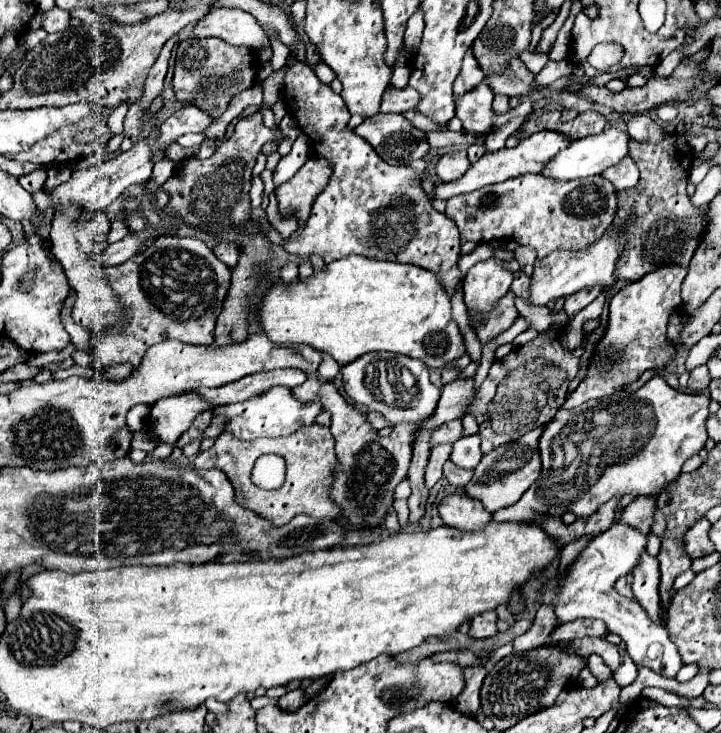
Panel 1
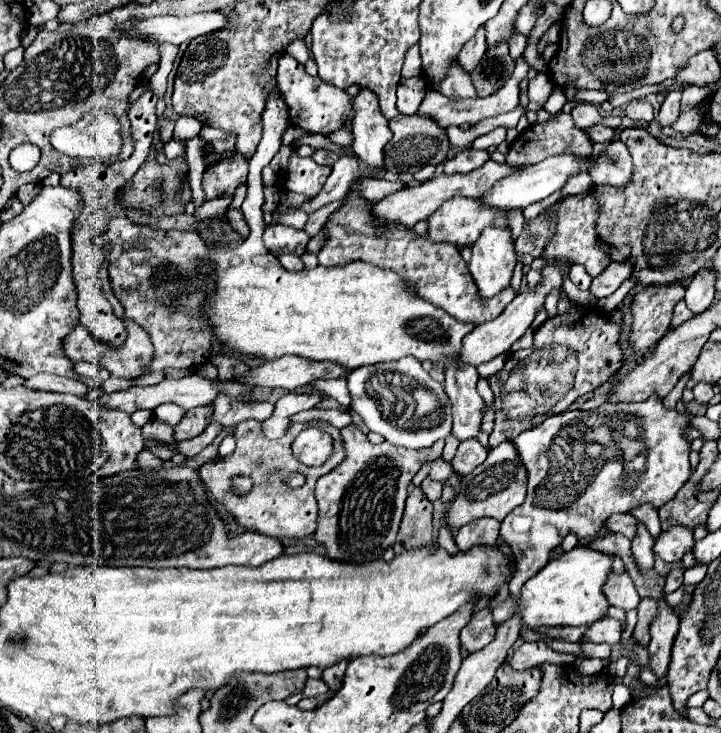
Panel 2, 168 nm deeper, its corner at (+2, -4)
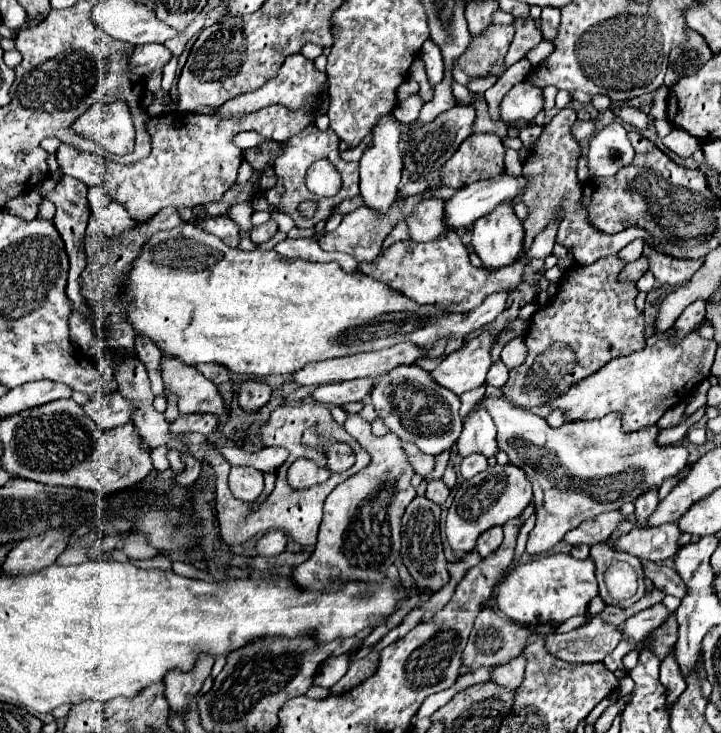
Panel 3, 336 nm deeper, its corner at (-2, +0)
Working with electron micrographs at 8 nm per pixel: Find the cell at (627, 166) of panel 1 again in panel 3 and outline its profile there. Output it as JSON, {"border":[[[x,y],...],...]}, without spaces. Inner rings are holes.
{"border":[[[612,122],[592,136],[588,148],[588,170],[592,176],[614,176],[620,168],[630,164],[634,148],[622,124]]]}

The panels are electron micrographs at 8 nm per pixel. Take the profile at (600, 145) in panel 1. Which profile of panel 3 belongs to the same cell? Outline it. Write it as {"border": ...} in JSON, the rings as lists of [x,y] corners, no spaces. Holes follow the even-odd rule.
{"border":[[[508,174],[496,176],[494,180],[480,180],[460,188],[452,198],[444,202],[444,220],[448,226],[462,228],[474,224],[480,216],[494,210],[494,206],[514,200],[526,190],[526,178],[514,178]]]}

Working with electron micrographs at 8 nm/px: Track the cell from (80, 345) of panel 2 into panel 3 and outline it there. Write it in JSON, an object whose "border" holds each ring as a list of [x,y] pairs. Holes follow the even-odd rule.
{"border":[[[162,358],[162,378],[164,386],[180,396],[180,414],[216,414],[220,422],[230,418],[230,408],[224,404],[216,384],[204,378],[196,368],[186,368],[178,360]]]}

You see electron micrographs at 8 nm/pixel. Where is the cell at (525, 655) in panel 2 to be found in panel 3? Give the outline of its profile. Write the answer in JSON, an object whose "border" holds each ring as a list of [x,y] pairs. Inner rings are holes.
{"border":[[[520,656],[518,660],[512,660],[512,662],[506,664],[506,666],[494,668],[492,674],[490,674],[490,682],[494,682],[496,686],[514,690],[514,688],[518,688],[518,686],[522,684],[522,672],[524,672],[524,666],[526,666],[526,658]]]}

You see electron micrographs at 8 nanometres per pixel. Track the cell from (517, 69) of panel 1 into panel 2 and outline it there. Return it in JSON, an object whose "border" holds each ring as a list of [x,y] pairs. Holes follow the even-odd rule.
{"border":[[[498,44],[492,50],[486,50],[486,56],[480,60],[480,66],[470,74],[474,80],[478,96],[490,96],[512,76],[514,60],[508,54],[508,44]]]}

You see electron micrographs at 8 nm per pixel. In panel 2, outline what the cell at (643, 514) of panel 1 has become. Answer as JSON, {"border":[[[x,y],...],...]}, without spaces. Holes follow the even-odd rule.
{"border":[[[630,512],[610,516],[610,518],[608,518],[608,524],[610,524],[610,530],[612,530],[612,532],[620,532],[620,534],[624,534],[624,536],[630,538],[630,540],[636,536],[638,520],[636,520]]]}

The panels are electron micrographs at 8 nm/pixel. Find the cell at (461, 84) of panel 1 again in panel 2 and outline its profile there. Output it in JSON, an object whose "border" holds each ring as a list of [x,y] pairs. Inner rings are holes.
{"border":[[[480,28],[474,36],[474,40],[468,40],[462,48],[462,52],[458,54],[458,64],[470,74],[474,72],[474,68],[478,66],[478,62],[482,60],[486,52],[486,38],[484,38],[484,28]]]}

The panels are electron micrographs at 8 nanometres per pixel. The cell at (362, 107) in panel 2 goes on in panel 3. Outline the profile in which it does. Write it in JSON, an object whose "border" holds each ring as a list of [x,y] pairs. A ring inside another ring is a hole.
{"border":[[[396,118],[382,120],[382,124],[378,124],[378,128],[374,128],[372,134],[374,134],[374,144],[360,158],[360,196],[364,200],[364,206],[380,214],[386,214],[390,210],[390,204],[394,204],[396,200],[400,172],[402,172],[402,158],[398,150],[400,122]]]}

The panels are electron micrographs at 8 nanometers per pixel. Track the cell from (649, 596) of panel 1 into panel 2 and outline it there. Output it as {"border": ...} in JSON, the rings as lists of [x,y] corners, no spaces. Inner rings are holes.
{"border":[[[638,524],[638,532],[636,538],[632,540],[632,556],[638,564],[638,572],[650,572],[654,568],[654,538],[650,536],[650,532],[646,530],[644,524]]]}

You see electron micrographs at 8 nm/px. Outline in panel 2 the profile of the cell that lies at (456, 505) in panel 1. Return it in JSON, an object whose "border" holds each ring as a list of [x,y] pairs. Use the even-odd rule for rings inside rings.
{"border":[[[478,518],[472,520],[470,524],[458,528],[458,532],[454,534],[456,546],[460,550],[468,550],[474,544],[496,544],[498,542],[498,530],[500,530],[500,522],[494,518]]]}

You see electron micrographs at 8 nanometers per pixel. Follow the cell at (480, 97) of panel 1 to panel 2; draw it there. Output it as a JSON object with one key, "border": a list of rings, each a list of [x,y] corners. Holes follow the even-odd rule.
{"border":[[[454,62],[454,68],[450,68],[450,76],[446,76],[446,80],[440,84],[438,92],[442,92],[446,98],[450,100],[462,100],[462,98],[476,98],[476,88],[470,80],[470,74],[462,72],[462,68],[458,68],[458,64]]]}

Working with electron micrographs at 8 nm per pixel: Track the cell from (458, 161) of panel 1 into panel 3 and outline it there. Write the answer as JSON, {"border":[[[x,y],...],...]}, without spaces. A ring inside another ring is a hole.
{"border":[[[478,132],[468,136],[454,156],[442,166],[440,182],[448,188],[464,188],[478,180],[504,174],[504,144],[496,134]]]}

